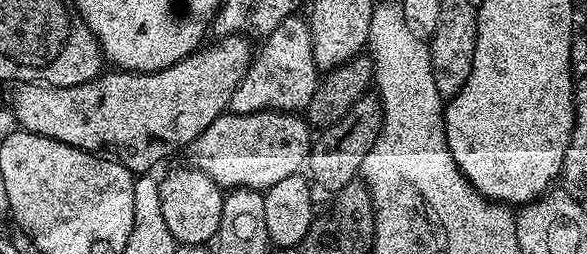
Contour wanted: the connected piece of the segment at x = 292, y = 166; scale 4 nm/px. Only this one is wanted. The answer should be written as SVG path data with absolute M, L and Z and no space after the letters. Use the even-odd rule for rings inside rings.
M266 110L264 112L252 112L251 114L239 114L234 112L232 114L223 114L219 118L215 118L215 122L211 122L211 126L207 126L207 130L203 130L203 134L199 134L199 138L194 140L191 145L191 151L197 155L195 166L203 174L207 174L207 178L211 178L223 190L232 190L235 188L255 188L264 190L275 186L275 182L283 182L283 178L291 178L298 175L306 167L311 145L311 127L304 115L294 114L291 112L282 112L280 110Z

